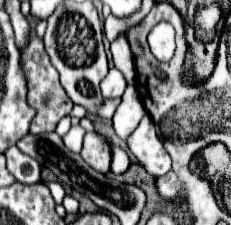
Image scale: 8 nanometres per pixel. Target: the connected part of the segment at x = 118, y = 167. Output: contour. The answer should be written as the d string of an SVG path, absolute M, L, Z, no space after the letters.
M113 147L113 163L111 163L111 171L115 175L119 173L125 173L129 169L129 155L121 149L121 147Z

